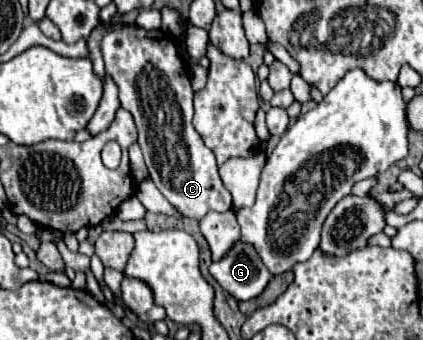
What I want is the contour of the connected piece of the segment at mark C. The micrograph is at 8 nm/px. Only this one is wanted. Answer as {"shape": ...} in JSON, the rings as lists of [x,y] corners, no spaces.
{"shape":[[[141,27],[133,29],[119,29],[109,31],[101,45],[105,55],[105,71],[117,83],[121,107],[127,109],[137,125],[139,131],[139,145],[145,157],[145,165],[157,189],[163,197],[181,211],[183,217],[203,219],[209,211],[229,211],[231,209],[231,195],[219,179],[217,161],[209,147],[205,147],[199,133],[193,129],[193,89],[189,83],[189,75],[185,71],[183,61],[179,59],[177,47],[161,33],[161,31],[145,31]]]}

